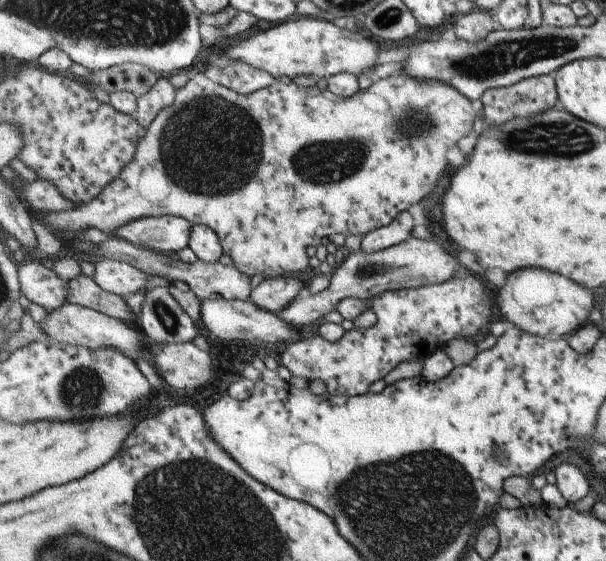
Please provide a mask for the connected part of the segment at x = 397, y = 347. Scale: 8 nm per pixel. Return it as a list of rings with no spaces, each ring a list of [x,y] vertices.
[[[469,276],[469,278],[454,277],[446,283],[429,285],[418,289],[401,289],[400,291],[387,291],[379,295],[372,302],[372,307],[378,316],[377,324],[371,328],[355,327],[347,331],[339,342],[331,342],[320,334],[287,346],[281,357],[281,364],[285,366],[291,376],[306,376],[311,380],[325,382],[331,395],[357,396],[367,394],[371,384],[384,378],[404,360],[427,358],[435,351],[439,351],[441,344],[451,342],[457,337],[465,337],[471,340],[474,335],[487,324],[491,310],[487,310],[487,296],[485,286]]]

